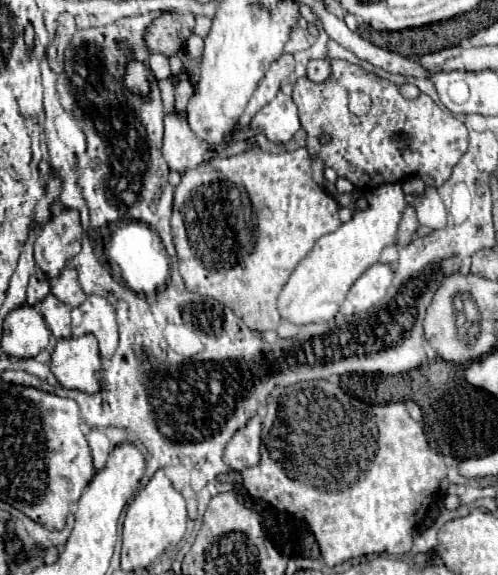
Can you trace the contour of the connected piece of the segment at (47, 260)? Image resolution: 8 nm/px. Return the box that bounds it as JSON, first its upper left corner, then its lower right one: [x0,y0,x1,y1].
[35,209,83,277]

